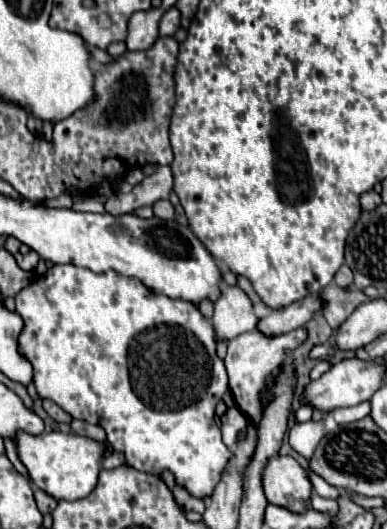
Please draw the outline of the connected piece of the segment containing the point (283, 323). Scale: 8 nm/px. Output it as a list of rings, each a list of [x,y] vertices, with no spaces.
[[[310,294],[310,296],[306,296],[306,298],[298,300],[298,302],[282,308],[282,310],[272,310],[270,316],[260,320],[258,330],[268,334],[268,336],[296,330],[296,328],[308,324],[316,312],[322,312],[324,306],[326,306],[324,300]]]

